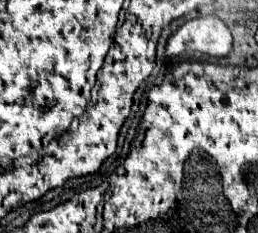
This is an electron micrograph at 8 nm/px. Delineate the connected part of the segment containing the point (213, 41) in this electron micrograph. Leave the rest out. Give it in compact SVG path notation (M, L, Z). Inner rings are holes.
M200 16L182 24L166 44L166 56L174 58L184 52L202 52L214 58L226 58L232 50L232 34L216 16Z

